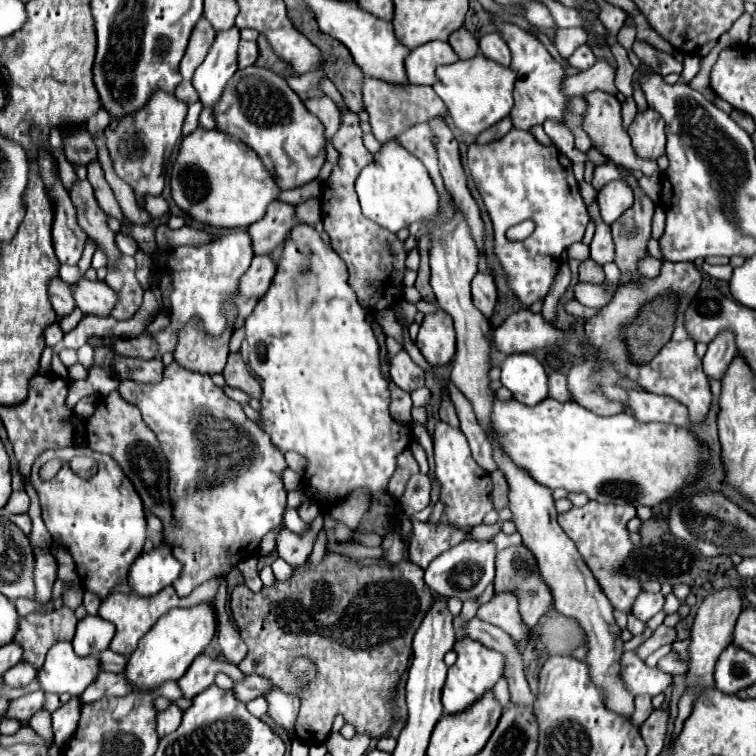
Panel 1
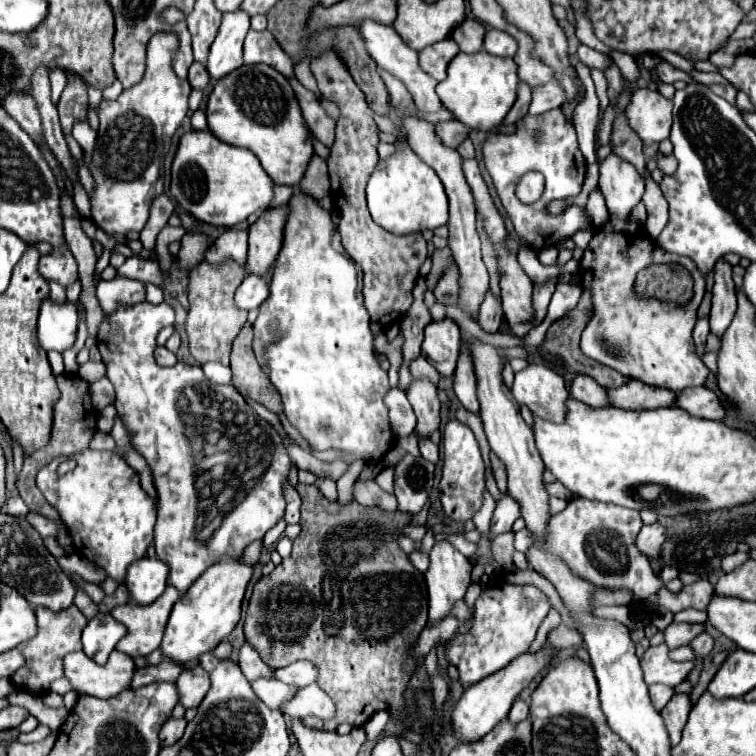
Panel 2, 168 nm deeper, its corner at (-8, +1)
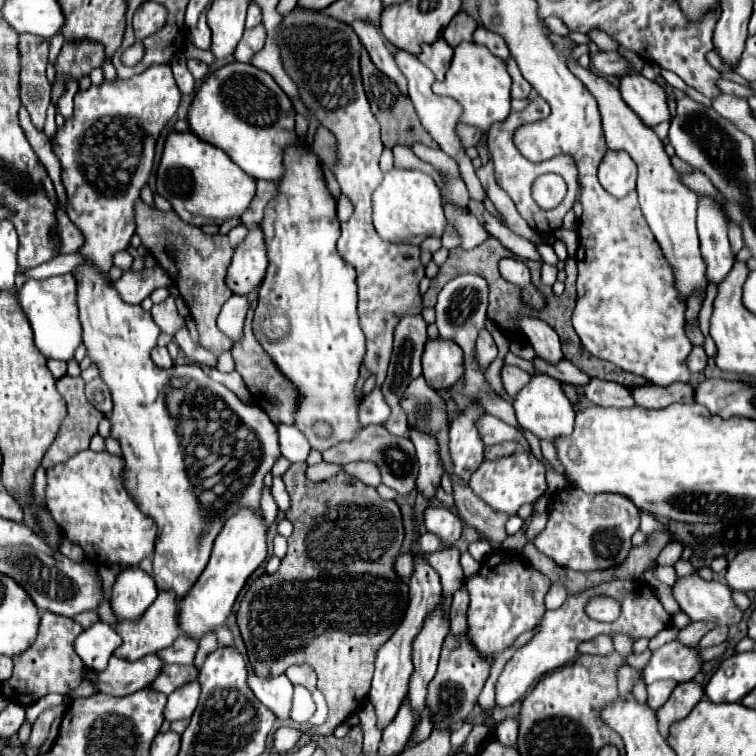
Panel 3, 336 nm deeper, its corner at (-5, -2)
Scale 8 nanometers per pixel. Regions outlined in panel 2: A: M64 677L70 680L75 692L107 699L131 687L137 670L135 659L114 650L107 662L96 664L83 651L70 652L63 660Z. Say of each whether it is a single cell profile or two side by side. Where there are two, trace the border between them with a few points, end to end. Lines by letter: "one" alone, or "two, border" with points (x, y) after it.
A: one

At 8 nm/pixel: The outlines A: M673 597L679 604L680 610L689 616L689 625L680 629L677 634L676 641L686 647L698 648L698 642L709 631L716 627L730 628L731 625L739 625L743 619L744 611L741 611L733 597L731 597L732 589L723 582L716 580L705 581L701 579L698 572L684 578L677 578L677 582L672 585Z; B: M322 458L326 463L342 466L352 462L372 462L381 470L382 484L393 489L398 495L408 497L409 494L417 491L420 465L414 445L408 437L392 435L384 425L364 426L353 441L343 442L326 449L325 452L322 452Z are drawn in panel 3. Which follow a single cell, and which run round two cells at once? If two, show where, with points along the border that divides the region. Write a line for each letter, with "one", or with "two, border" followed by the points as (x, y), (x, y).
A: two, border (690, 622), (705, 620), (715, 625)
B: one

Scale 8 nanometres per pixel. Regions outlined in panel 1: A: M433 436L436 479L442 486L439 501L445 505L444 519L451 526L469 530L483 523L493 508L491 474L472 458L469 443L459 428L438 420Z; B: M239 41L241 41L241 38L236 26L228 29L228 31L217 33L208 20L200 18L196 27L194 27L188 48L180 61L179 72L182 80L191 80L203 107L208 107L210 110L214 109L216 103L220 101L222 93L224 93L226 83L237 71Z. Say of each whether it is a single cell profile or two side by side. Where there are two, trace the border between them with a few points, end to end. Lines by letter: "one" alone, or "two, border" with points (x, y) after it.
A: one
B: two, border (217, 33), (201, 63), (193, 71), (191, 80)

